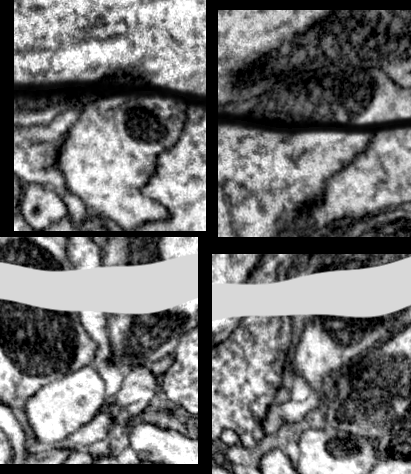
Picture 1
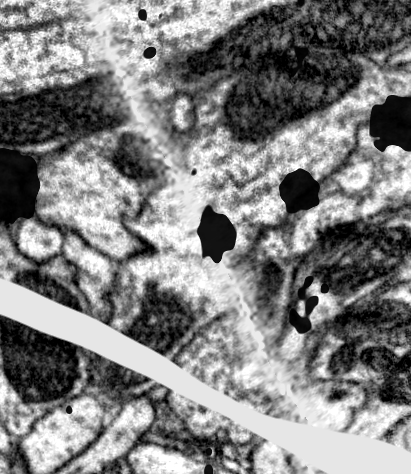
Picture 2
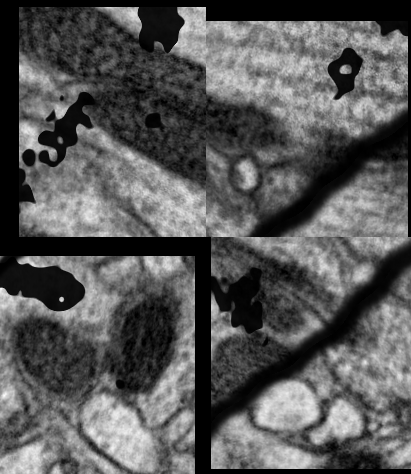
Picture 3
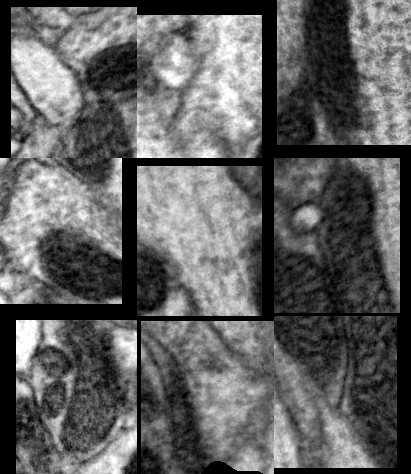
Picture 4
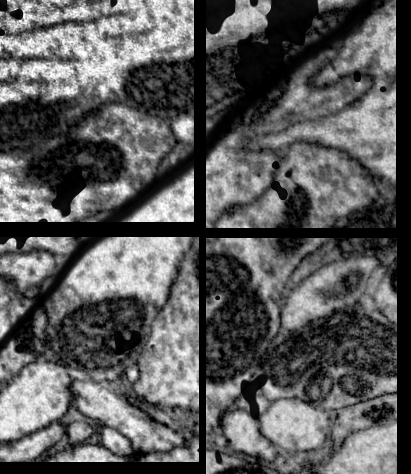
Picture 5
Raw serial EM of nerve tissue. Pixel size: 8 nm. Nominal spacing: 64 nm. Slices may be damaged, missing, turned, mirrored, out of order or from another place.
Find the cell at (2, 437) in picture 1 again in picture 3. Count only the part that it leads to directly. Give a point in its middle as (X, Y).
(186, 470)

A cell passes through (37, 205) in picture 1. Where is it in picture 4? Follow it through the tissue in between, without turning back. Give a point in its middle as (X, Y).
(175, 65)

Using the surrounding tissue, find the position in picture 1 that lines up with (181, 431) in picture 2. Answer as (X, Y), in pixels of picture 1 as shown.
(175, 409)

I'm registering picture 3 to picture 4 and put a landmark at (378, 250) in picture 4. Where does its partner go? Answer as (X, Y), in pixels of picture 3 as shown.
(206, 91)

